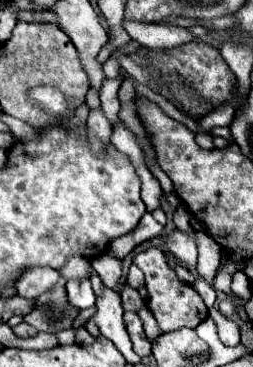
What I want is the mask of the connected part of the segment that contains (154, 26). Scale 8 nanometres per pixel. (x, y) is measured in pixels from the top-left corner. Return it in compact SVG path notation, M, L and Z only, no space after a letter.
M123 21L123 27L131 39L135 39L147 49L169 49L169 47L177 47L195 39L189 29L177 27L177 25Z

